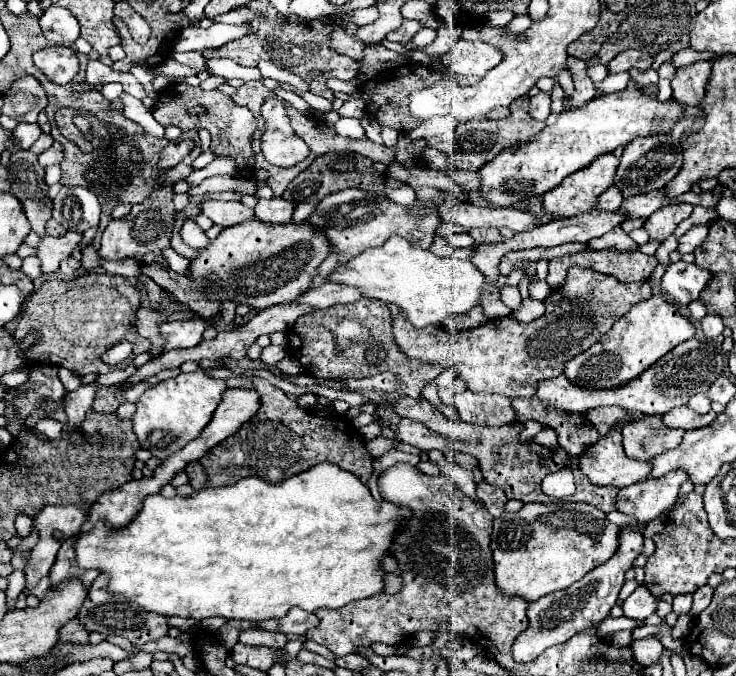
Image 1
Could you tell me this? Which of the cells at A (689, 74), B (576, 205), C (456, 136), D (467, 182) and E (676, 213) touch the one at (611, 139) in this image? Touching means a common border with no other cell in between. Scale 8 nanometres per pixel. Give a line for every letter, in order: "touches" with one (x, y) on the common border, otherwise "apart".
A: touches (678, 102)
B: touches (577, 170)
C: touches (511, 147)
D: touches (479, 180)
E: apart

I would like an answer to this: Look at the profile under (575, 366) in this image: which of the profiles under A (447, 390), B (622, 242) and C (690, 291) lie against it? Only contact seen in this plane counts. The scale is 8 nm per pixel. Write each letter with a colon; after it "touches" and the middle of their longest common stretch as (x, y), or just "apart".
A: apart
B: apart
C: touches (672, 302)

